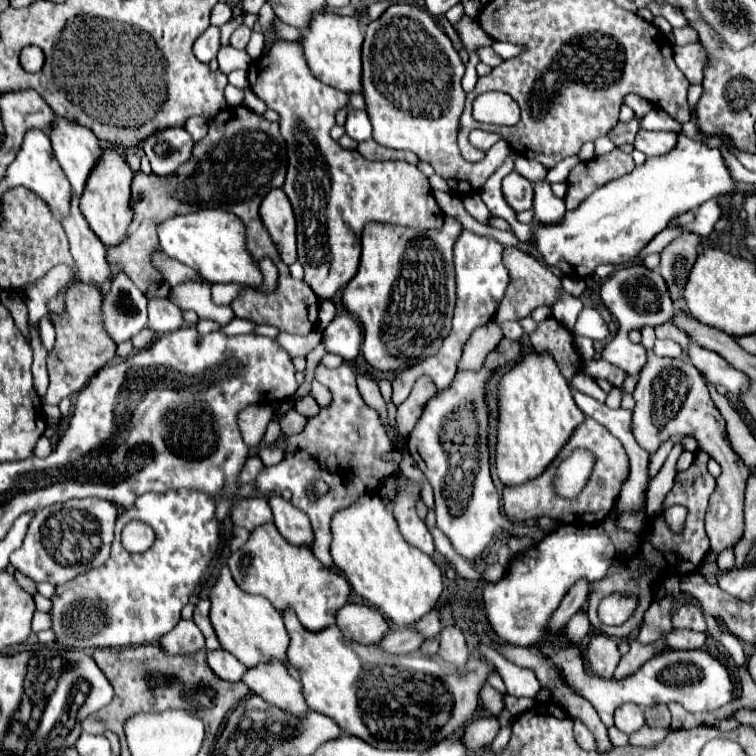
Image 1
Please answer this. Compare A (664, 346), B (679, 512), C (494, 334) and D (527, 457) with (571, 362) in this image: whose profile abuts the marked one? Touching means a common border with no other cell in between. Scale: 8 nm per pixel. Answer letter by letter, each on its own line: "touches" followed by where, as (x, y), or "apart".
A: apart
B: apart
C: apart
D: touches (555, 362)

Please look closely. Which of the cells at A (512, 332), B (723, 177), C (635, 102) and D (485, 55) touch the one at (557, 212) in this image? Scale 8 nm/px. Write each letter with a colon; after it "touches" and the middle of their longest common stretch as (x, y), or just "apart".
A: apart
B: touches (552, 224)
C: apart
D: apart

